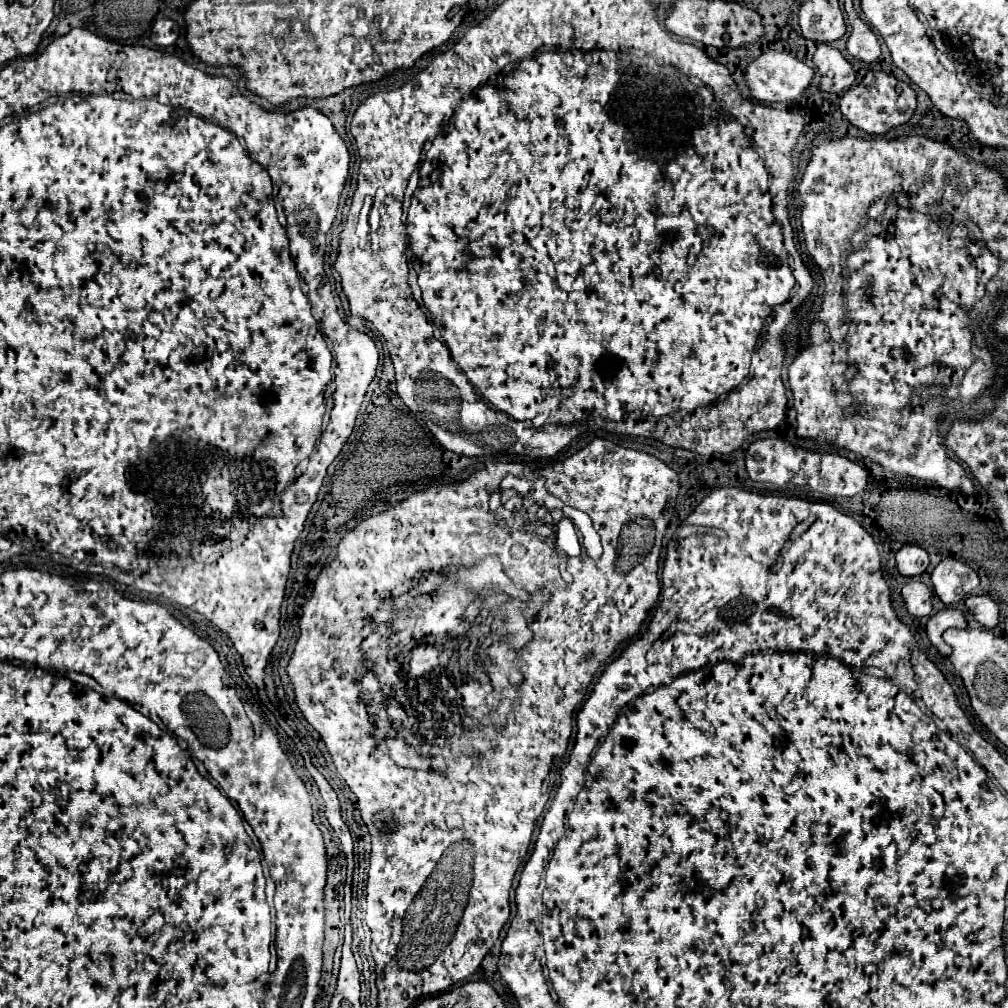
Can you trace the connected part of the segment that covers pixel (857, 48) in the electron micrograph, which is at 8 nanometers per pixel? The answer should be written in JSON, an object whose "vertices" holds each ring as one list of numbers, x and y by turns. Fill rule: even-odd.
{"vertices":[[846,1,846,15,848,15,848,23,852,25,852,33,848,37,846,43,846,51,866,63,872,63,880,57,880,43,878,37,872,33,872,29,858,17,858,13,852,7,852,1]]}

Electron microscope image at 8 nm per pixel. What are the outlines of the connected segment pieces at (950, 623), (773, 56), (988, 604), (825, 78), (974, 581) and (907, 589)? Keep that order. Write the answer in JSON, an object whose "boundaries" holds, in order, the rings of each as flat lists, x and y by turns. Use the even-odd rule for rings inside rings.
{"boundaries":[[[950,607,950,609,942,609,938,611,936,615,932,615,928,619,928,625,926,625,926,633,932,641,932,645,942,653,942,655,950,655,952,653,952,647,948,643,944,643,942,639,942,633,950,627,956,627,956,629,966,629,968,623,966,623,966,617,964,617,964,611,962,609,956,609,956,607]],[[778,51,762,53,744,71,744,79,750,87,752,97,758,101,766,101,766,103,794,103,794,101,798,101,804,95,804,91,810,87,812,77,814,77,812,67,808,67,806,63,798,61,796,57,792,57,788,53,778,53]],[[972,595,964,601,966,609,972,611,976,615,976,619,986,627,986,629,994,629,998,625,1000,619,1000,609,998,603,992,601,986,595]],[[818,45,814,65,820,71,820,91,842,93,854,85,854,69,850,61,830,45]],[[948,557,948,559,942,559,932,571,932,583,934,583,936,595,946,605,954,605,966,599,966,595,970,595,978,587,980,579,970,565]],[[920,581,906,583,902,587,902,599,914,617,926,617,932,611,932,591]]]}

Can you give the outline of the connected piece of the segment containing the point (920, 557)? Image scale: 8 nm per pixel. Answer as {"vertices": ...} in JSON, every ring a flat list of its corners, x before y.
{"vertices":[[904,545,898,553,896,553,896,565,900,575,904,577,914,577,914,575,922,575,928,567,930,559,928,553,918,547,918,545]]}

